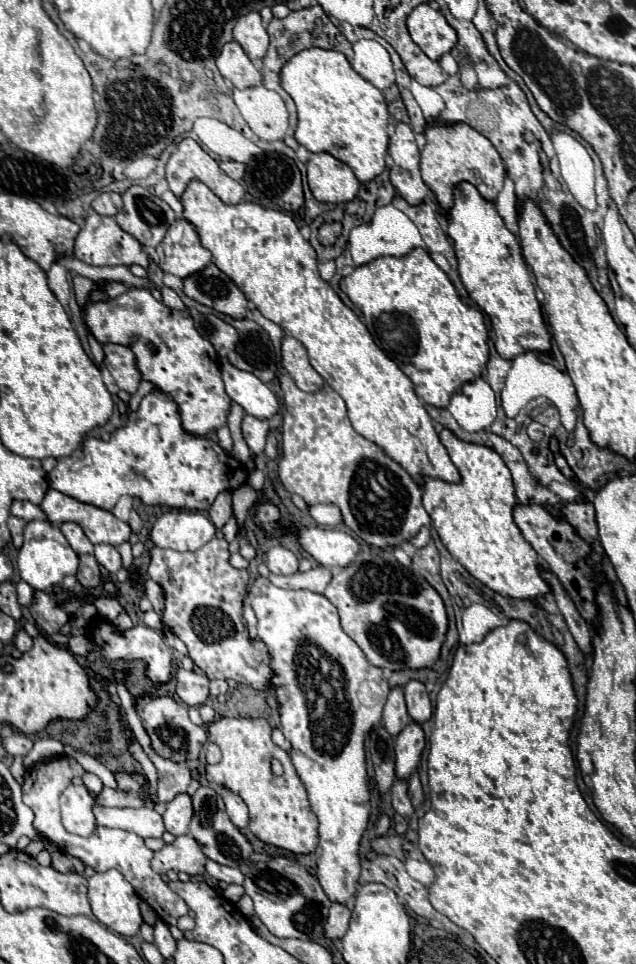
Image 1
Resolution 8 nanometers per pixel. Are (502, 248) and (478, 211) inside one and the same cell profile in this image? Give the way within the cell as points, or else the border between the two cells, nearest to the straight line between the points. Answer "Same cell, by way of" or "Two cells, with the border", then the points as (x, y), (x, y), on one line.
Same cell, by way of (488, 248)

